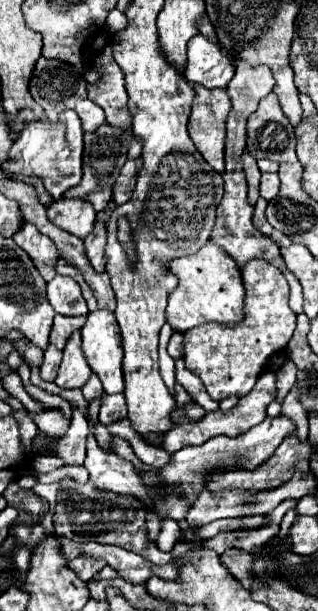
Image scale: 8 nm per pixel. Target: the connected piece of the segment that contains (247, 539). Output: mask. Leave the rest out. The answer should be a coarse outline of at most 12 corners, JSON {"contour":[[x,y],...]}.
{"contour":[[281,502],[269,526],[249,532],[221,532],[203,540],[201,547],[221,554],[227,548],[257,552],[277,536],[283,514],[298,503]]}

